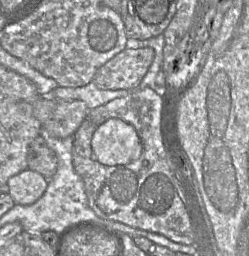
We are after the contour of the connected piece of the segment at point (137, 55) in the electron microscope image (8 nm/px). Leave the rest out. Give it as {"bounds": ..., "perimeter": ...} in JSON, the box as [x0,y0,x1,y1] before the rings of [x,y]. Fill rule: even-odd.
{"bounds":[93,47,154,90],"perimeter":[[[151,47],[125,48],[102,65],[93,78],[101,90],[138,89],[154,59]]]}

